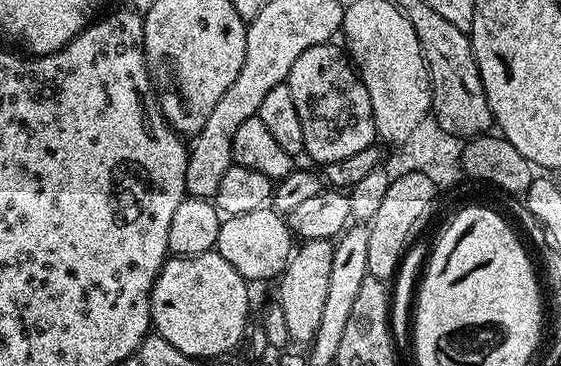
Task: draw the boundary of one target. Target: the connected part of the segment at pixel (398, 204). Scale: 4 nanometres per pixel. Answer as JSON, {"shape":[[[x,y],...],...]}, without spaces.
{"shape":[[[422,173],[404,174],[400,179],[390,181],[378,211],[371,221],[367,222],[370,235],[370,244],[366,250],[368,276],[385,283],[395,278],[405,253],[415,242],[412,240],[415,239],[416,232],[428,221],[428,212],[436,201],[436,193],[438,186]]]}

